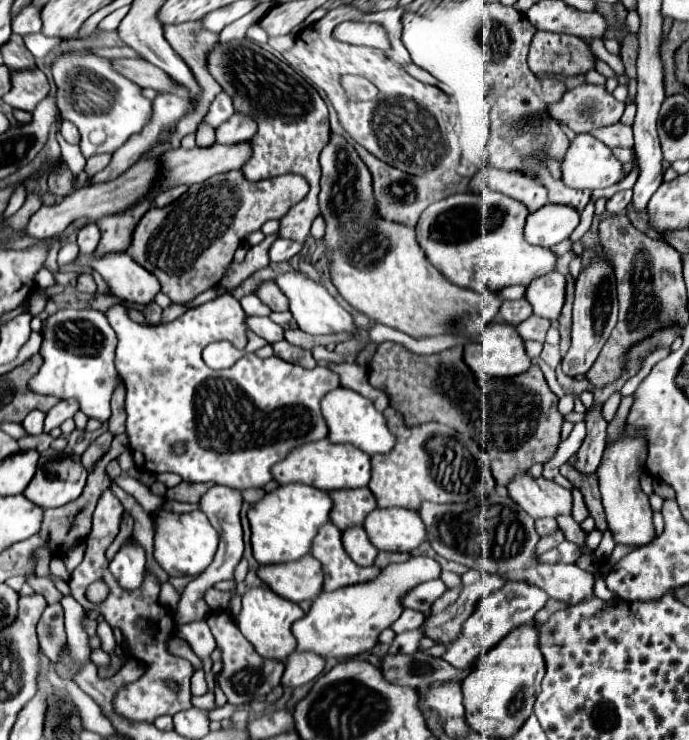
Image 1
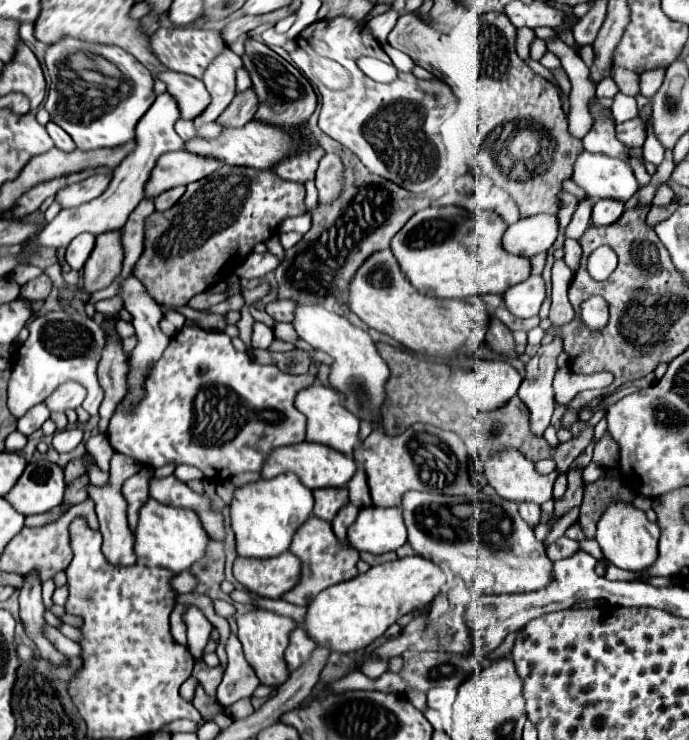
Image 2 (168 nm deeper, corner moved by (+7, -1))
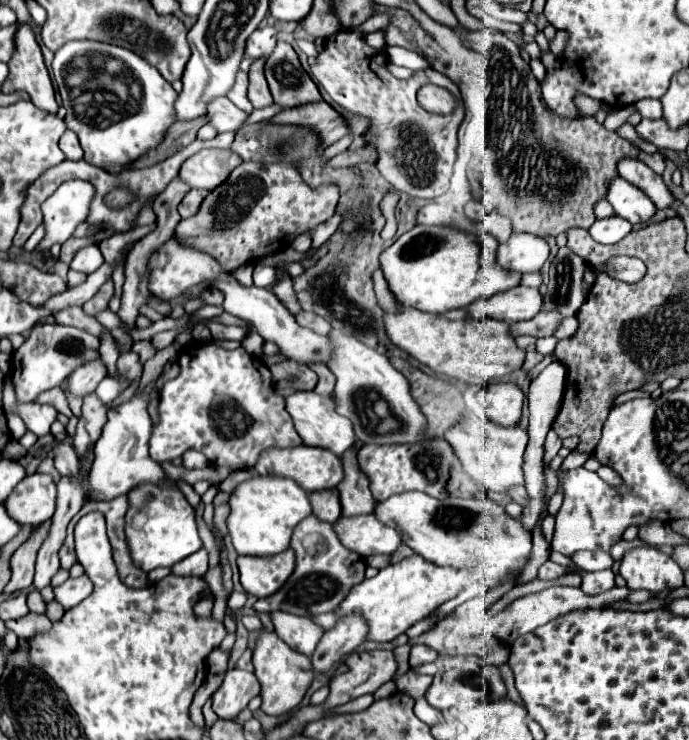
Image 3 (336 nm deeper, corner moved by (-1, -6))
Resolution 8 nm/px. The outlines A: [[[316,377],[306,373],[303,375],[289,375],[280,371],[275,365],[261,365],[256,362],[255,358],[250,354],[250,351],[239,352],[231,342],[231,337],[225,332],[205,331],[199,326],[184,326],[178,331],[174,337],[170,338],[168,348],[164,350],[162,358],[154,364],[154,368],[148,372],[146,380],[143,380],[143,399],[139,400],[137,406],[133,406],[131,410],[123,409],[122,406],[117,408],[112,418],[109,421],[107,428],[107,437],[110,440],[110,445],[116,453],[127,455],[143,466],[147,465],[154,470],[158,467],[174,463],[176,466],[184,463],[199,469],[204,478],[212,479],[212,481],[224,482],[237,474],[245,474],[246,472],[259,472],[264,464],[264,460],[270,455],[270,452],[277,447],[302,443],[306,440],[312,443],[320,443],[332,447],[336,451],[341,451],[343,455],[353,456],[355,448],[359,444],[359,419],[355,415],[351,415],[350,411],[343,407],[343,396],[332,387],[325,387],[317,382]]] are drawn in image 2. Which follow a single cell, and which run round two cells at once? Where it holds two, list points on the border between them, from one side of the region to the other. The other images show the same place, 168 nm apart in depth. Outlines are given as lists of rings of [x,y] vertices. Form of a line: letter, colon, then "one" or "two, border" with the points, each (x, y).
A: two, border (316, 381), (302, 387), (294, 395), (292, 402), (305, 418), (305, 439)

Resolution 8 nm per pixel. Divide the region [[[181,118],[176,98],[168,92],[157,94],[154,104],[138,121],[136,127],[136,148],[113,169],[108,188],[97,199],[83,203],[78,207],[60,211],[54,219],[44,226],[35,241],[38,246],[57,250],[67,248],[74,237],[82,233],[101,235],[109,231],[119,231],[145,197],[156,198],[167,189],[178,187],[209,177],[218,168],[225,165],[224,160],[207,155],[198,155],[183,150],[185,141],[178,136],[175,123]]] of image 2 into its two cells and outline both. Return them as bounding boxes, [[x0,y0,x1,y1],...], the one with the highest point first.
[[36,92,185,250],[145,150,225,198]]

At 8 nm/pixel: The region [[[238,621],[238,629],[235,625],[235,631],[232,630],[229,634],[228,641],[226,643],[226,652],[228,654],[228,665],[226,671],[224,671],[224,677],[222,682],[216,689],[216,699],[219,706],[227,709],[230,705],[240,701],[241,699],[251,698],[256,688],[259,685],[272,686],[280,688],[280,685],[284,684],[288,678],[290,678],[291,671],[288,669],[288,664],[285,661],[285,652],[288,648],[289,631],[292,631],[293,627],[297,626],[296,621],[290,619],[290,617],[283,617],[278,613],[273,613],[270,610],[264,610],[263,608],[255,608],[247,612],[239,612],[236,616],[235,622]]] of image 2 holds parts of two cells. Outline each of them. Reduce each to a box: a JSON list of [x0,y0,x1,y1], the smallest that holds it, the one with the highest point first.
[[235,607,297,688],[216,630,260,709]]

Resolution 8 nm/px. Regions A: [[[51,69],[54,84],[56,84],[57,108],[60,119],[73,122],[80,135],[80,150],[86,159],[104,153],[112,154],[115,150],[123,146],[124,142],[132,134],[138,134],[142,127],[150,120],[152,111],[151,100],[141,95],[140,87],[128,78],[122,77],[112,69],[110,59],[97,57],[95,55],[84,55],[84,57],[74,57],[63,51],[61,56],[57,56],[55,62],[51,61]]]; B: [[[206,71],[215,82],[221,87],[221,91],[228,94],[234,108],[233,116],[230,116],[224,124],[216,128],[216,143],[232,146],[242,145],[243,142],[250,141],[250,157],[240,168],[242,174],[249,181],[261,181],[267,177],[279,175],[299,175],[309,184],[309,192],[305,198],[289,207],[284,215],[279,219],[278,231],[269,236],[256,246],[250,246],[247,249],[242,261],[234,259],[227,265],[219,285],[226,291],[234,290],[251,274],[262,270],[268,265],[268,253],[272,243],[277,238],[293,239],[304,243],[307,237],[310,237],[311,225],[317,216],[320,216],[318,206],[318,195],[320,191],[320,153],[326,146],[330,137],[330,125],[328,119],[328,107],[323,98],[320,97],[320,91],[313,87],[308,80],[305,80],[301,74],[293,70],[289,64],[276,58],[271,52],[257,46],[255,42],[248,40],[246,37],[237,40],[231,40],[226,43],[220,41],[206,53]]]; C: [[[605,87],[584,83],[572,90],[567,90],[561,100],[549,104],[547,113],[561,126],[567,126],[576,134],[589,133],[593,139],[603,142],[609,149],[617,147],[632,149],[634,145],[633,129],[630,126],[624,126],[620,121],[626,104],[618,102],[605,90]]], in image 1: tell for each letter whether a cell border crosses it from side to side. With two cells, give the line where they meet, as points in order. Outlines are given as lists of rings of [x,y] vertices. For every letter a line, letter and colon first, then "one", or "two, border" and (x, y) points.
A: one
B: two, border (234, 114), (238, 113), (249, 116), (257, 125), (256, 131), (250, 140)
C: two, border (620, 121), (608, 125), (600, 125), (587, 132)

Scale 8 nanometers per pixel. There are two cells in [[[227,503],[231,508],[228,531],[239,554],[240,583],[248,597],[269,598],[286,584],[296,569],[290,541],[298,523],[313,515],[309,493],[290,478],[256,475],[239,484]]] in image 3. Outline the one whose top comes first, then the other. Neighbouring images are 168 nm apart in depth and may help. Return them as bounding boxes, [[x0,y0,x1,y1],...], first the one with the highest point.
[[227,475,313,557],[238,547,296,598]]

